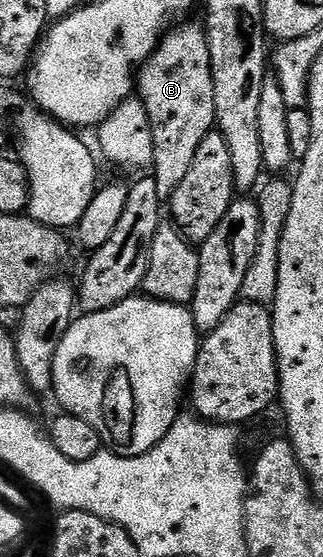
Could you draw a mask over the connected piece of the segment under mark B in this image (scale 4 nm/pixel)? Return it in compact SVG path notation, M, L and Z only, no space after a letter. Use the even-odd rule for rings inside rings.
M181 22L165 32L150 59L138 69L134 81L138 99L146 106L150 130L154 134L154 158L150 174L156 179L158 198L171 201L182 178L194 166L202 138L216 128L214 78L210 66L210 46L203 23Z

